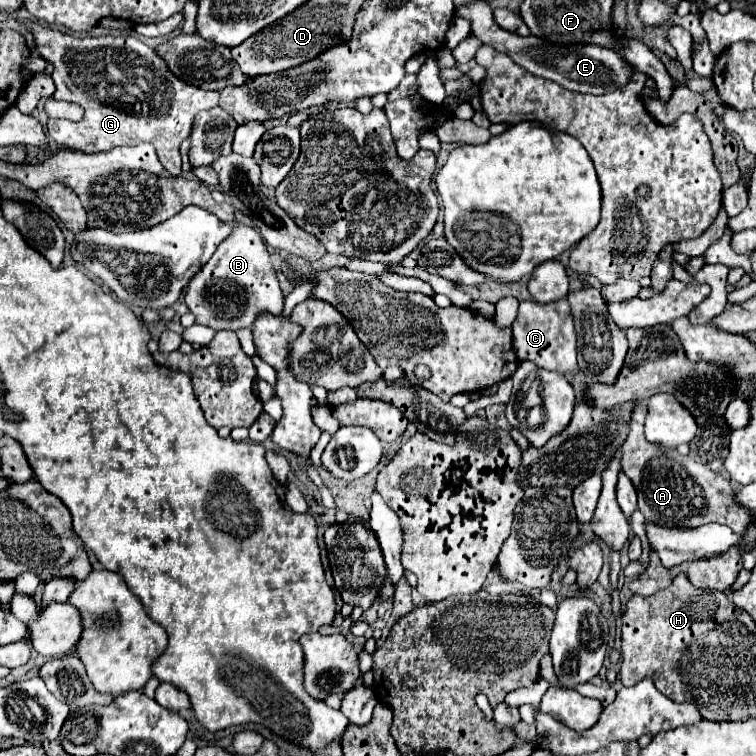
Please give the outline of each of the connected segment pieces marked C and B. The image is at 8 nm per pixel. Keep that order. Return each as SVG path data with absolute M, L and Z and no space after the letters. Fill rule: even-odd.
M566 299L554 301L554 303L536 303L536 301L522 301L518 309L518 317L512 323L514 331L514 349L518 351L520 361L532 361L542 369L558 371L566 377L574 377L580 373L580 367L576 363L576 331L574 331L574 319L570 315L570 307Z
M234 223L228 239L220 243L212 259L190 279L186 289L186 305L194 313L196 323L222 329L240 329L254 323L258 311L270 311L280 315L284 309L284 295L276 277L276 269L270 263L270 253L266 249L260 233L246 225ZM218 293L218 305L216 305Z

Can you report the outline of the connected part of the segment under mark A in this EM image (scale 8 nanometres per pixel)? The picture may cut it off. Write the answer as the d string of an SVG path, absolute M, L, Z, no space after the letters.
M640 401L634 409L630 433L622 445L622 471L634 483L638 493L638 507L646 519L654 523L674 523L678 527L700 527L702 523L722 523L732 531L744 531L746 523L754 519L746 507L738 507L730 499L734 485L724 479L720 473L706 469L696 463L692 457L682 457L676 449L664 449L658 445L644 445L644 419L646 419L646 401Z

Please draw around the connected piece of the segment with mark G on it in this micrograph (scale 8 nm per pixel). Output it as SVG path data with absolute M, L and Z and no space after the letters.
M20 21L26 29L34 33L36 49L38 53L48 59L54 65L52 79L56 83L54 97L60 101L74 101L84 107L82 121L64 121L64 119L50 119L48 121L48 137L58 143L72 147L82 153L98 153L108 151L118 145L138 145L142 141L148 141L154 145L158 159L162 161L164 169L170 171L170 175L180 175L180 145L184 139L188 139L194 115L204 109L212 109L218 105L218 91L204 91L200 87L188 85L174 77L166 63L154 55L154 49L142 43L134 35L120 35L120 37L72 37L64 35L60 31L44 29L30 21Z

